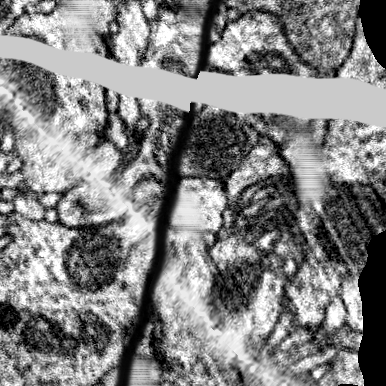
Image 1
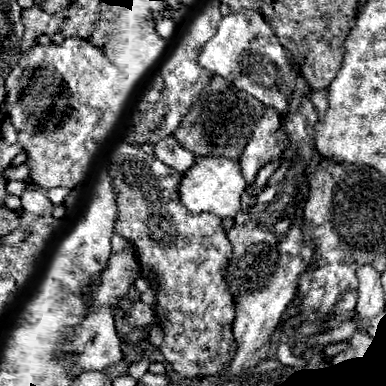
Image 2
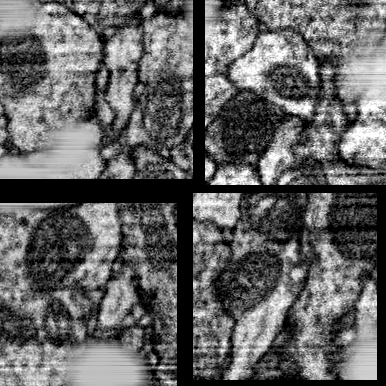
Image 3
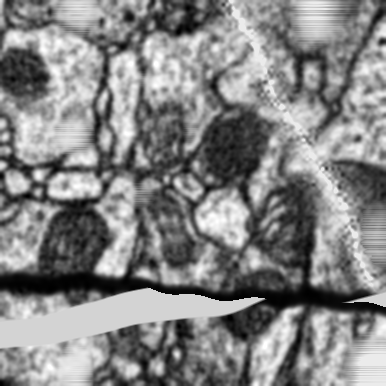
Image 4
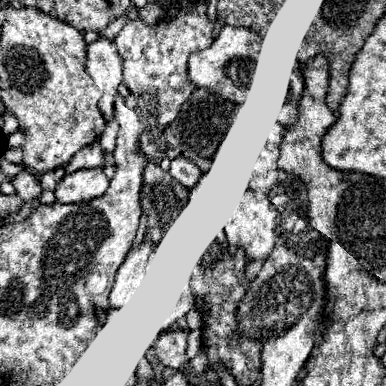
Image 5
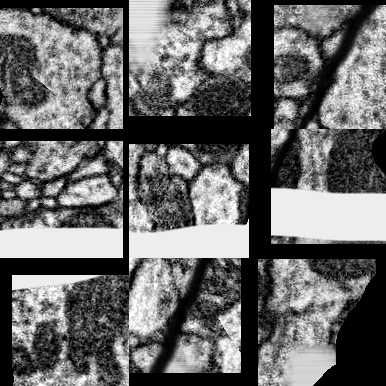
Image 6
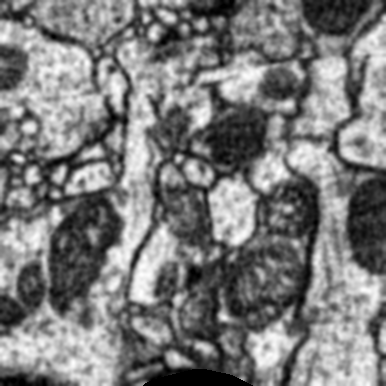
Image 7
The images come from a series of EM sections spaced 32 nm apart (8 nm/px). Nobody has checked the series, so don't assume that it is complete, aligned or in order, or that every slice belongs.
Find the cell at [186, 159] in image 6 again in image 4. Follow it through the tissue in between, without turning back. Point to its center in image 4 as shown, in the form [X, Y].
[186, 184]

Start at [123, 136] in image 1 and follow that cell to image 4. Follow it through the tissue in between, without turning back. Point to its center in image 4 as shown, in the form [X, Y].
[105, 139]

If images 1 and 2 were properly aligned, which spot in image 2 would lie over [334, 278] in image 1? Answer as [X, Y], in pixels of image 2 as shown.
[348, 261]

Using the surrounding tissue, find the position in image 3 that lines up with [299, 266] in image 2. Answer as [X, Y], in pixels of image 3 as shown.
[299, 273]

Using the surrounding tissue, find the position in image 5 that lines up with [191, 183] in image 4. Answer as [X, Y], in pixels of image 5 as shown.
[188, 167]

